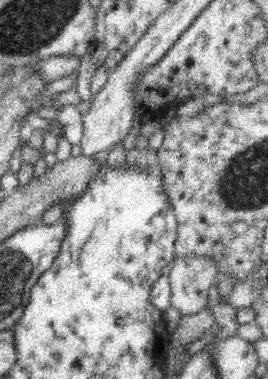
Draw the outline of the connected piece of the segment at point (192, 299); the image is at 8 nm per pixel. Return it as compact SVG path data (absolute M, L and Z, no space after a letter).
M174 257L169 273L171 284L170 304L182 315L196 315L210 299L210 287L218 281L220 276L217 265L207 257Z

